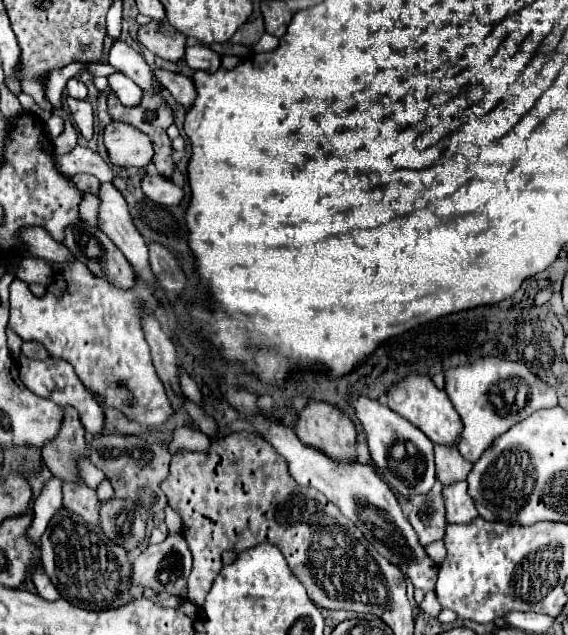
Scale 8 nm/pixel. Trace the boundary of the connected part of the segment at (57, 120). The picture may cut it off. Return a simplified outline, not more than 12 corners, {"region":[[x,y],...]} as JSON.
{"region":[[58,114],[44,122],[46,134],[54,140],[64,130],[64,118]]}

